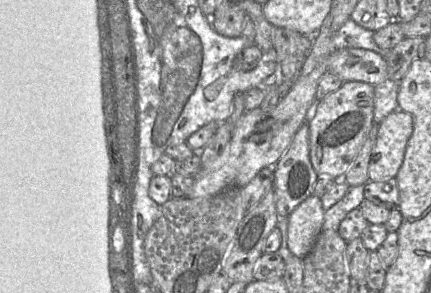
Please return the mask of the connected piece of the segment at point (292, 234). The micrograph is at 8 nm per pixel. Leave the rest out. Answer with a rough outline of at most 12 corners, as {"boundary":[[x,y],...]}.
{"boundary":[[311,195],[288,216],[287,244],[304,258],[323,230],[321,199]]}

